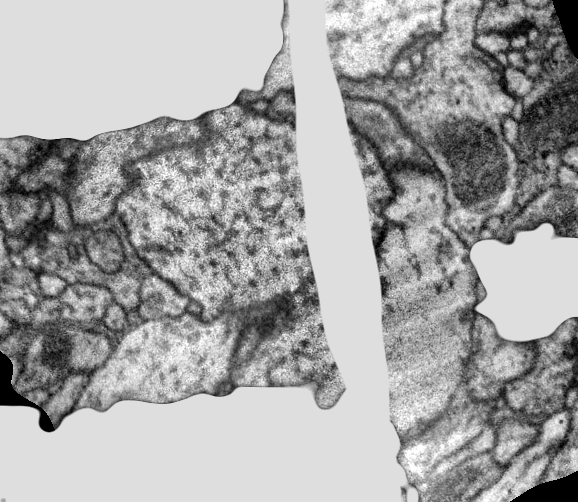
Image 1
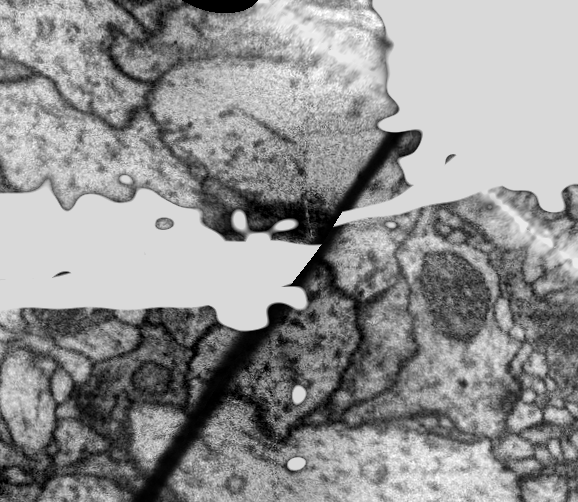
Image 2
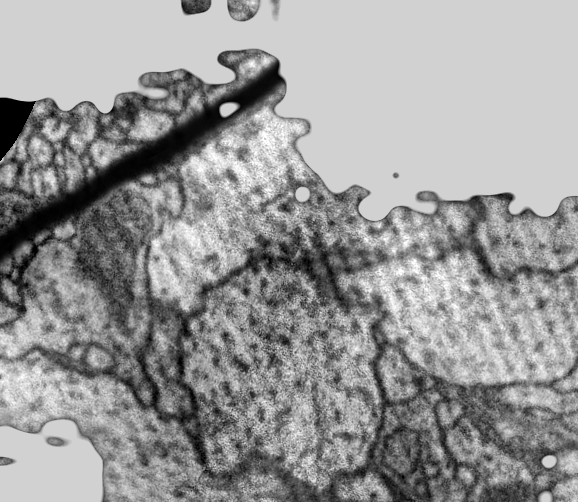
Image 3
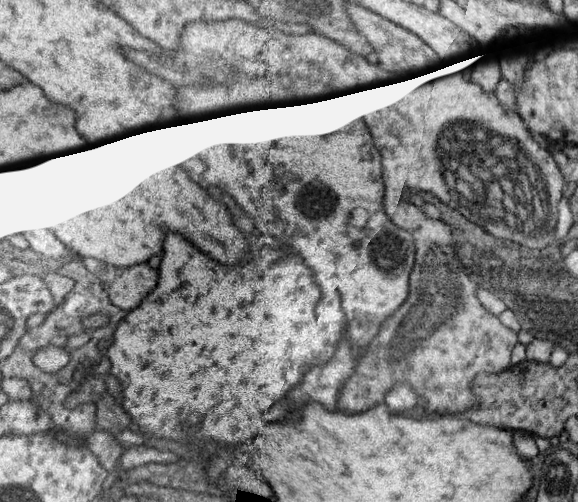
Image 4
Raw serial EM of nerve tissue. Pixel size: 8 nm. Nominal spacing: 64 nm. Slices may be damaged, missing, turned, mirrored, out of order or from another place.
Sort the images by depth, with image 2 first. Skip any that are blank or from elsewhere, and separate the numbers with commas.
2, 1, 3, 4

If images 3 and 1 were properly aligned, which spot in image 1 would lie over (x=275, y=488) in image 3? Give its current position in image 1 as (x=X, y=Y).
(x=157, y=128)

